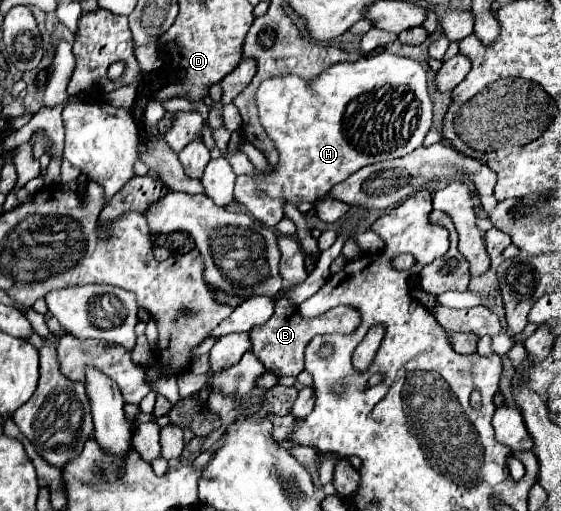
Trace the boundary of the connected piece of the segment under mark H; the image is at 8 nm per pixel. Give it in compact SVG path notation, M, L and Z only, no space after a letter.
M388 51L366 55L358 61L336 63L312 81L304 81L298 75L270 77L258 87L254 101L258 119L278 149L280 161L278 165L270 167L268 173L258 171L258 177L236 177L234 201L242 203L250 215L266 227L278 225L278 221L284 217L286 203L292 203L294 207L298 207L302 201L314 203L318 197L324 197L336 183L342 183L358 169L412 153L422 145L428 129L432 127L432 101L428 95L426 67L410 57L394 55Z

